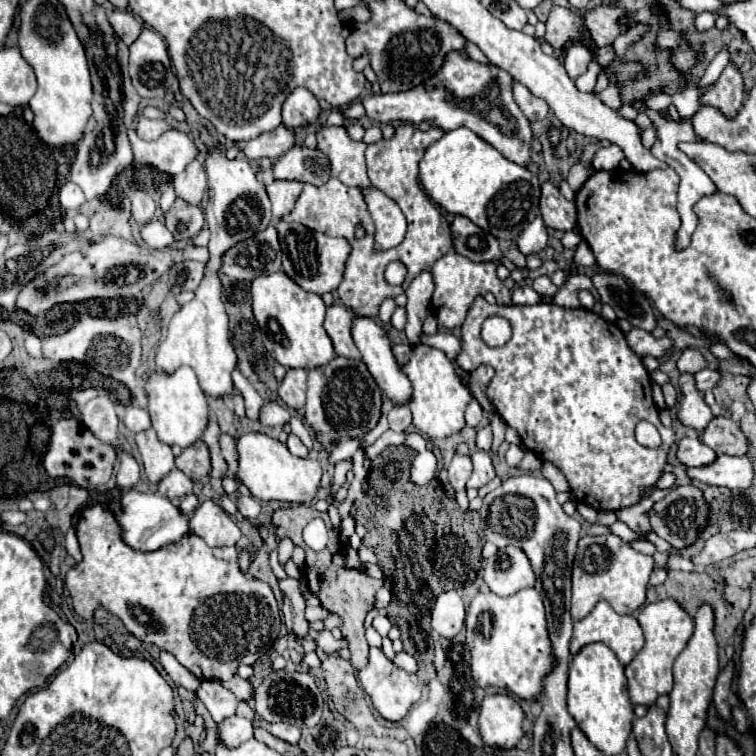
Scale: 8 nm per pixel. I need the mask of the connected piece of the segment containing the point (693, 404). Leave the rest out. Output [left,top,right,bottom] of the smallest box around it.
[677,373,713,429]

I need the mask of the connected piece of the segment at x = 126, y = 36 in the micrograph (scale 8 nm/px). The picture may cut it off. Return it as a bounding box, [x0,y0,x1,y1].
[109,9,143,45]

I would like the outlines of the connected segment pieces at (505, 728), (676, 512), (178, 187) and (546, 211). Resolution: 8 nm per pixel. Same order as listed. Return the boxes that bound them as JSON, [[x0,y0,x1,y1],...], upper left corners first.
[[479,693,525,749],[649,485,711,551],[173,159,207,205],[541,181,577,231]]

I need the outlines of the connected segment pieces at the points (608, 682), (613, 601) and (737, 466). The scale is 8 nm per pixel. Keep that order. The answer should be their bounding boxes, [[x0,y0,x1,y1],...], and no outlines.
[[569,643,633,755],[573,533,655,619],[687,455,755,489]]

